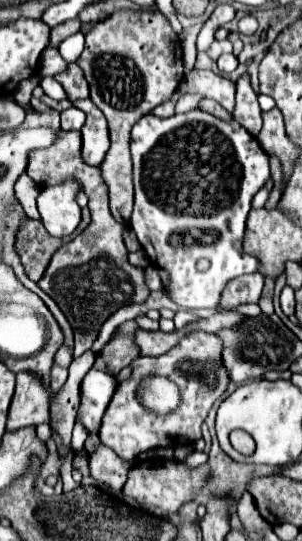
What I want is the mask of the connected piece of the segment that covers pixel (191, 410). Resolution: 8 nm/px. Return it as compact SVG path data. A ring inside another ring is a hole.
M190 331L186 333L176 347L172 347L168 353L160 357L136 357L130 367L132 373L128 379L120 381L114 397L104 413L102 427L100 427L100 439L106 447L114 449L122 459L132 461L140 453L146 453L150 449L160 447L178 447L186 443L194 443L202 437L202 423L208 417L208 411L212 409L214 401L226 391L228 387L228 369L222 365L222 339L214 333L206 331ZM148 373L164 373L170 377L176 385L180 385L182 391L182 405L176 413L168 417L160 417L154 413L148 413L136 399L136 387Z

